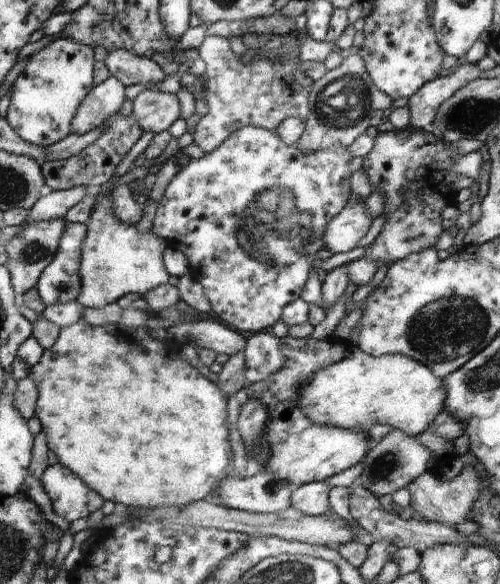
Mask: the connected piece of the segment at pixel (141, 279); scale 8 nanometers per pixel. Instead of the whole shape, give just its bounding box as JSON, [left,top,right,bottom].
[76,195,169,309]

